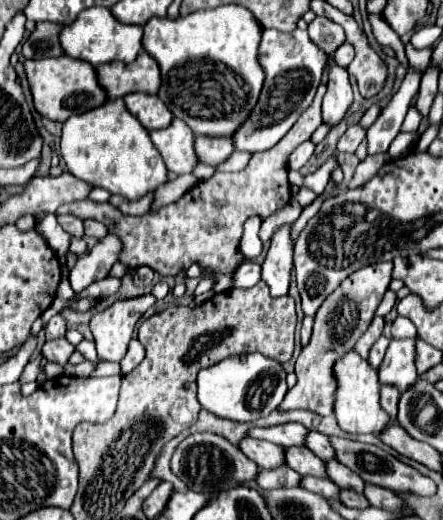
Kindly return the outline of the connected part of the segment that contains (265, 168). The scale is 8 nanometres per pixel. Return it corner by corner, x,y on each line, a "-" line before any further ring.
321,83
316,91
313,103
301,113
301,119
289,129
289,135
263,153
253,153
251,163
245,171
239,173
221,173
217,171
211,179
197,183
175,203
169,203
157,211
131,217
123,215
111,203
95,201
77,201
67,203
57,209
57,215
69,213
79,219
97,219
107,225
107,229
121,237
123,251
121,261
131,267
149,265
165,277
177,275
181,269
189,269
193,263
201,267
201,277
215,277
213,293
221,293
233,287
233,275
243,263
245,255
241,253
241,235
243,223
257,215
261,221
269,215
283,209
291,199
291,185
287,181
287,159
297,145
307,141
313,131
321,125
321,99
327,91
327,85

